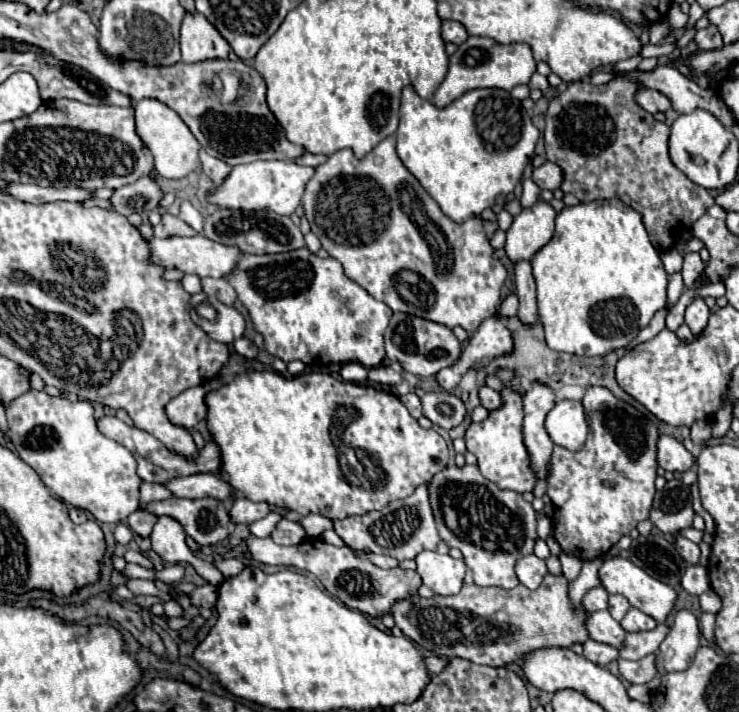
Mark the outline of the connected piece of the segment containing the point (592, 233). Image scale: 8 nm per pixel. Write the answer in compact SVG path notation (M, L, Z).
M594 200L594 202L580 202L576 206L566 206L556 216L556 232L554 232L552 240L546 246L542 246L532 256L530 262L532 262L532 274L536 280L536 288L538 288L538 312L540 312L540 322L546 330L546 342L552 350L558 350L558 352L568 352L568 354L576 354L576 356L602 356L602 354L608 354L616 348L628 348L632 344L632 340L638 336L638 332L642 328L646 328L648 322L652 320L652 316L658 310L662 310L666 304L668 274L662 266L658 252L650 244L650 238L646 234L644 224L642 224L642 216L634 208L626 206L622 200Z

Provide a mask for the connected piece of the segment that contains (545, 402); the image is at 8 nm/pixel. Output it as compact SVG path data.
M534 384L532 392L524 396L522 434L524 434L524 446L530 458L530 470L536 474L538 480L546 478L548 466L550 466L550 454L554 448L554 442L550 440L544 428L544 418L554 406L554 402L556 398L552 388L542 384Z

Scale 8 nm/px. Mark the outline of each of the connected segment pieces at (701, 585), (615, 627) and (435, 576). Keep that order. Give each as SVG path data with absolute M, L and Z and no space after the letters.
M688 566L684 578L682 578L682 588L690 594L700 596L702 592L710 590L710 578L708 570L704 566Z
M600 610L600 612L592 612L586 620L586 628L592 640L596 642L604 642L608 646L614 648L622 648L622 642L626 638L624 628L610 616L608 610Z
M424 550L416 556L416 564L422 582L432 588L434 594L448 596L460 592L466 574L466 564L462 560Z

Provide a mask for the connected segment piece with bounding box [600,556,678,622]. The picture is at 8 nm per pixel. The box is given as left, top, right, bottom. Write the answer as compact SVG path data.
M618 556L604 562L604 566L600 568L600 580L602 580L602 586L608 590L608 594L624 594L634 608L642 610L644 614L652 616L658 622L666 620L666 616L672 612L672 608L676 604L676 598L678 598L678 594L672 586L648 576L642 568L634 566L626 558L618 558Z

